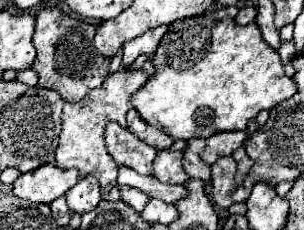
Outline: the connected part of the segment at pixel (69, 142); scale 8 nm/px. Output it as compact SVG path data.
M120 68L114 74L108 74L102 88L90 90L80 102L66 102L62 110L62 132L60 142L56 148L56 166L58 168L76 168L80 172L80 178L86 174L92 174L98 178L102 192L112 190L118 182L118 166L114 158L108 154L104 144L104 128L110 120L120 122L126 126L126 112L130 110L130 98L132 94L148 80L148 74L144 70L134 68Z

